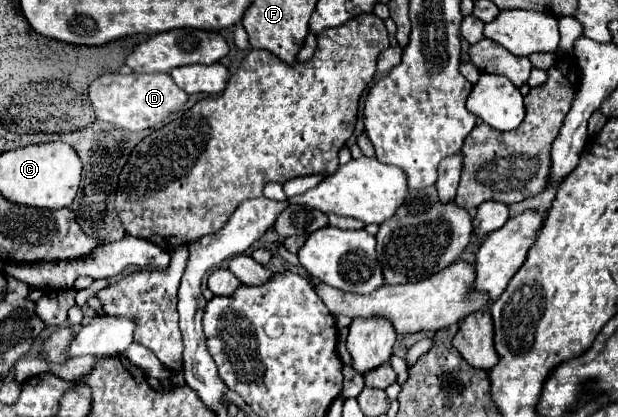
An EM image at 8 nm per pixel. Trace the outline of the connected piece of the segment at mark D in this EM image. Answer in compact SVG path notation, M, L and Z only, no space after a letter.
M103 74L91 82L89 98L99 120L131 132L143 132L183 108L189 96L173 82L169 74Z

